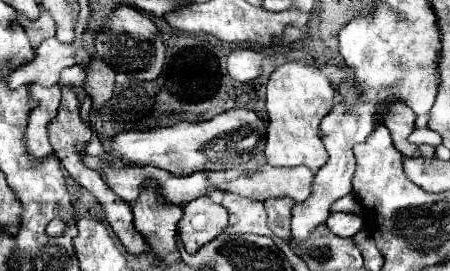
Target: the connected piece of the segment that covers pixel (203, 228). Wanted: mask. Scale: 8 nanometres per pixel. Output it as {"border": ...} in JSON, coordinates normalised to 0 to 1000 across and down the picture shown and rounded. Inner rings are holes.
{"border":[[[436,731],[409,760],[409,797],[396,819],[396,871],[413,930],[431,937],[440,915],[476,886],[507,834],[507,782],[471,731]]]}

